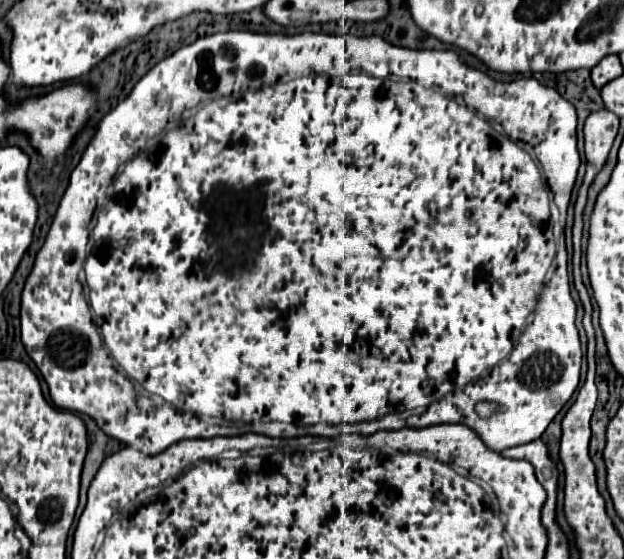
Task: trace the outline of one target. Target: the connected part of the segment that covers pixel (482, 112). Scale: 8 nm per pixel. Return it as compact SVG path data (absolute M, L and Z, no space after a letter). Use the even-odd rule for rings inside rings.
M230 30L230 32L218 32L218 34L212 34L212 36L204 36L204 38L198 38L198 40L196 40L196 42L192 42L192 44L188 44L188 46L182 46L182 48L178 48L178 50L176 50L176 52L174 52L174 54L172 54L172 56L168 56L168 58L164 58L164 60L162 60L162 62L158 62L158 64L156 64L156 66L154 66L154 68L152 68L152 70L150 70L150 72L148 72L148 74L144 74L144 76L142 76L142 78L140 78L140 80L138 80L138 82L136 82L136 86L134 86L134 88L132 88L132 92L130 92L130 96L126 96L126 98L124 98L124 100L122 100L122 102L120 102L120 104L118 104L118 106L116 106L116 108L114 108L114 110L110 110L110 112L108 112L108 114L106 114L106 116L104 116L104 118L102 118L102 120L100 120L100 124L98 124L98 130L96 130L96 134L94 134L94 138L92 138L92 140L90 140L90 144L88 144L88 146L86 146L86 150L84 150L84 154L82 154L82 160L80 160L80 164L78 164L78 166L76 166L76 168L74 168L74 170L72 170L72 174L70 174L70 182L68 182L68 188L66 188L66 192L64 192L64 196L62 196L62 200L60 200L60 206L58 206L58 212L56 212L56 216L54 216L54 222L52 222L52 226L50 226L50 232L48 232L48 238L46 238L46 242L44 242L44 248L42 248L42 250L40 250L40 252L38 252L38 256L36 256L36 264L34 264L34 268L32 268L32 272L30 272L30 276L28 276L28 280L26 280L26 286L24 286L24 292L22 292L22 294L21 294L21 310L20 310L20 323L21 323L21 340L22 340L22 344L24 344L24 348L26 348L26 354L28 354L28 356L30 356L30 358L32 358L32 360L34 360L34 364L36 364L36 366L38 366L38 370L40 370L40 374L42 374L42 376L44 376L44 380L46 380L46 384L48 384L48 390L50 390L50 398L52 398L52 402L54 402L54 404L56 404L56 406L58 406L58 408L62 408L62 410L70 410L70 412L80 412L80 414L86 414L86 416L90 416L90 418L92 418L92 420L94 420L94 422L96 422L96 424L98 424L98 428L100 428L100 430L102 430L102 432L104 432L104 434L108 434L108 436L110 436L110 438L116 438L116 440L120 440L120 442L124 442L124 444L126 444L126 446L132 446L132 448L136 448L136 450L140 450L140 452L144 452L144 454L148 454L148 456L156 456L156 454L160 454L160 452L164 452L164 450L166 450L166 448L168 448L168 446L172 446L172 444L176 444L176 442L180 442L180 440L186 440L186 438L214 438L214 436L218 436L218 426L234 426L234 436L238 436L238 434L246 434L246 432L260 432L260 434L268 434L268 432L264 432L264 430L260 430L260 426L256 426L256 428L254 428L254 424L294 424L294 426L296 426L296 428L298 428L298 432L296 432L296 436L302 436L302 434L314 434L314 426L316 426L316 424L326 424L326 426L328 426L328 430L330 430L330 426L332 426L332 428L336 428L336 426L338 426L338 428L340 428L340 434L344 434L344 430L346 430L346 426L350 426L350 428L348 428L348 434L362 434L362 436L368 436L368 434L374 434L374 432L378 432L378 430L400 430L400 428L406 428L406 426L408 426L408 428L426 428L426 426L434 426L434 424L446 424L446 422L450 422L450 424L464 424L464 426L468 426L468 428L472 428L472 430L474 430L474 432L478 432L478 436L480 436L480 438L482 438L482 440L484 440L484 442L486 442L486 446L488 446L488 448L490 448L490 450L496 450L496 452L502 452L502 450L506 450L506 448L512 448L512 446L520 446L520 444L528 444L528 442L532 442L532 440L536 440L536 438L540 438L540 436L542 436L542 432L544 432L544 430L546 430L546 426L548 426L548 424L550 424L550 422L552 422L552 418L554 418L554 416L556 416L556 414L558 414L558 412L560 412L560 410L562 410L562 406L564 406L564 404L566 404L566 402L568 402L568 400L570 400L570 396L572 396L572 394L574 394L574 390L576 390L576 386L578 386L578 380L580 380L580 362L582 362L582 348L580 348L580 338L578 338L578 328L576 328L576 302L574 302L574 298L572 298L572 294L571 294L571 292L570 292L570 284L569 284L569 276L568 276L568 270L567 270L567 269L568 269L568 254L567 254L567 250L566 250L566 245L565 245L565 242L564 242L564 240L563 240L563 239L560 239L560 240L559 240L559 242L558 242L558 243L557 243L557 251L556 251L556 240L554 240L554 234L552 234L552 224L550 224L550 206L557 206L557 207L558 207L558 208L559 208L559 212L560 212L560 216L567 216L567 210L568 210L568 207L569 207L569 206L568 206L568 204L570 204L570 196L572 196L572 188L574 188L574 184L576 184L576 174L578 174L578 166L580 166L580 154L578 154L578 148L576 148L576 110L574 110L574 106L572 106L572 104L570 104L570 102L568 102L568 100L566 100L566 98L562 98L562 96L560 96L560 94L558 94L558 92L556 92L556 90L554 90L554 88L548 88L548 86L542 86L542 84L540 84L540 82L538 82L538 80L536 80L536 78L520 78L520 80L514 80L514 82L496 82L496 80L492 80L492 78L488 78L488 76L486 76L486 74L482 74L482 72L478 72L478 70L472 70L472 68L468 68L468 66L466 66L466 64L464 64L464 62L462 62L462 60L460 60L460 58L458 58L458 54L456 54L456 52L452 52L452 50L414 50L414 48L402 48L402 46L394 46L394 44L390 44L390 42L386 42L386 40L382 40L382 38L380 38L380 36L374 36L374 34L372 34L372 36L354 36L354 34L342 34L342 36L336 36L336 34L312 34L312 32L304 32L304 34L294 34L294 36L286 36L286 34L256 34L256 32L238 32L238 30ZM198 104L206 104L206 106L202 106L202 108L198 108L198 112L196 112L196 114L194 114L194 116L190 116L190 118L188 118L188 120L186 120L186 122L182 122L182 124L178 124L178 126L176 126L176 128L170 128L170 130L166 130L166 132L164 132L164 128L166 128L166 124L168 124L168 120L170 120L170 118L172 118L172 116L180 116L180 112L182 112L182 110L188 110L188 108L194 108L194 106L198 106ZM490 120L496 120L496 122L500 122L500 124L502 124L502 128L504 128L504 132L498 132L498 130L496 130L496 128L494 128L494 126L492 126L492 124L490 124ZM154 136L160 136L160 146L158 146L158 148L156 148L156 150L154 150L154 146L152 146L152 144L150 144L150 146L148 146L148 148L146 148L146 142L148 142L148 140L150 140L150 138L154 138ZM518 142L530 142L530 144L532 144L532 148L534 148L534 152L536 152L536 158L538 158L538 162L540 162L540 166L542 166L542 168L540 168L540 166L538 166L538 164L536 164L536 162L534 162L534 160L532 160L532 158L530 158L530 154L528 154L528 152L526 152L526 150L524 150L524 148L522 148L522 146L520 146L520 144L518 144ZM124 162L126 162L126 166L124 166L124 170L122 170L122 172L120 172L120 174L116 174L116 172L118 172L118 168L120 168L120 164L124 164ZM115 176L116 176L116 178L118 178L118 176L120 176L120 178L118 178L118 186L116 186L116 190L114 190L114 192L116 192L116 194L120 194L120 196L116 196L116 194L113 194L113 187L112 187L112 181L113 181L113 179L114 179L114 177L115 177ZM100 204L104 204L104 206L102 206L102 208L100 208L100 212L98 212L98 220L96 220L96 226L94 226L94 230L92 230L92 236L94 236L94 250L92 250L92 252L90 252L90 256L88 256L88 258L86 258L86 257L87 257L87 254L86 254L86 249L87 249L87 244L88 244L88 242L89 242L89 231L88 231L88 230L86 230L86 224L88 224L88 220L90 220L90 218L92 218L92 214L94 214L94 210L96 210L96 206L99 206L99 205L100 205ZM554 258L555 258L555 260L556 260L556 261L557 261L557 269L556 269L556 274L554 274L554 276L552 276L552 280L550 280L550 282L548 282L548 284L544 284L544 278L546 278L546 272L548 272L548 268L550 268L550 264L552 264L552 262L554 262ZM85 259L86 259L86 264L84 264L84 270L86 270L86 282L88 282L88 288L90 288L90 306L92 306L92 308L94 308L94 312L96 312L96 326L98 326L98 328L100 328L100 330L102 330L102 338L100 338L100 334L98 334L98 330L96 330L96 326L94 326L94 324L93 324L93 321L92 321L92 315L91 315L91 311L90 311L90 306L89 306L89 304L88 304L88 303L87 303L87 301L86 301L86 298L85 298L85 295L84 295L84 292L83 292L83 289L82 289L82 288L80 288L80 282L78 282L78 276L79 276L79 273L80 273L80 271L81 271L81 269L82 269L82 267L83 267L83 263L84 263L84 261L85 261ZM532 312L534 312L534 320L532 320L532 322L530 322L530 324L528 324L528 326L526 326L526 320L528 320L528 316L530 316L530 314L532 314ZM130 378L132 378L132 380L136 380L136 382L138 382L138 384L142 384L142 388L144 388L144 390L146 390L146 392L148 392L148 394L150 394L150 396L144 396L144 398L140 398L140 400L136 400L136 398L134 398L134 388L132 388L132 382L130 382ZM448 394L452 394L452 400L444 400L444 398L446 398L446 396L448 396ZM482 400L486 400L486 402L496 402L496 404L502 404L502 406L506 406L506 410L504 410L504 412L496 412L496 414L492 414L492 416L490 416L490 418L480 418L480 416L478 416L478 414L476 414L476 412L474 412L474 404L476 404L476 402L482 402Z

